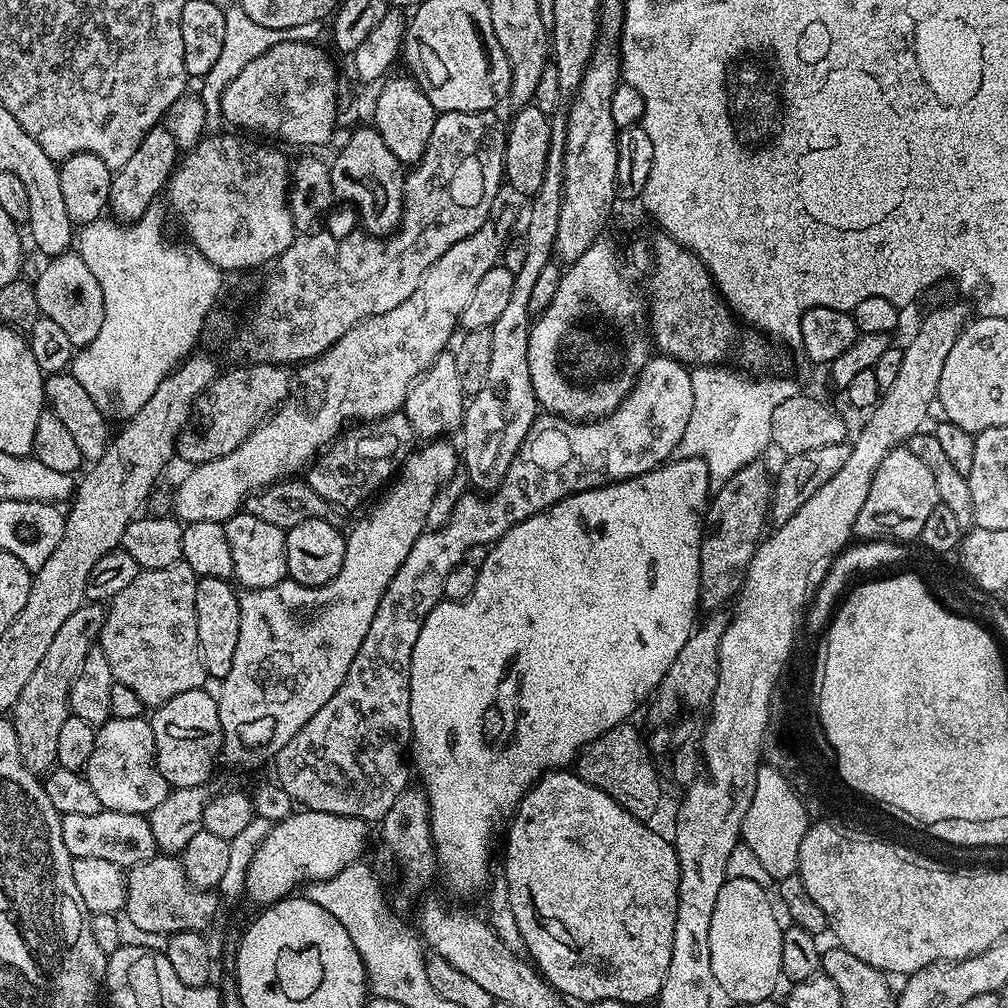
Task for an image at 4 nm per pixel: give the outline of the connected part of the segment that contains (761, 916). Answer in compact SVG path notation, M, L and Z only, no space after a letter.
M734 878L724 881L722 890L718 890L718 902L714 902L714 915L710 917L710 970L717 989L720 988L740 1006L750 1002L762 1002L773 999L772 991L776 983L782 980L782 938L784 928L768 901L765 885L749 882L747 878Z

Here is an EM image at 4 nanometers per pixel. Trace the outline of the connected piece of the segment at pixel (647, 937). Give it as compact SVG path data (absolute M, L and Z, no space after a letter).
M557 770L555 772L547 772L544 776L533 784L527 794L520 799L520 803L516 806L516 814L512 817L507 825L506 833L508 832L508 845L504 848L504 872L502 878L508 887L508 897L510 898L510 910L514 910L514 922L518 922L518 930L524 939L524 952L530 957L531 963L535 965L541 976L548 981L561 997L573 996L576 1000L585 1000L591 1002L601 1000L602 998L618 998L618 1002L622 1002L625 1006L632 1004L644 1004L655 1001L659 997L662 990L662 982L666 982L666 970L670 967L670 950L674 950L674 918L678 914L678 878L680 877L680 863L676 857L676 849L673 841L668 840L664 836L659 836L654 829L648 828L645 821L634 818L622 806L618 806L618 802L614 802L614 798L610 798L606 794L602 794L602 790L598 790L594 786L590 786L583 778L577 776L572 770Z

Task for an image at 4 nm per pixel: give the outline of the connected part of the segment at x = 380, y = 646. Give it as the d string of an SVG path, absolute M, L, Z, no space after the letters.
M656 354L649 358L640 375L636 377L635 385L628 392L627 398L603 420L577 422L551 414L537 415L518 450L518 454L514 458L514 462L510 464L510 470L506 470L506 478L498 485L495 492L488 495L471 494L472 496L462 497L453 506L452 517L445 522L444 528L436 528L433 532L432 529L426 530L422 533L418 542L414 542L414 546L410 546L410 554L406 554L406 562L402 562L402 566L398 566L398 574L394 574L390 586L386 586L386 594L382 594L382 602L378 602L378 610L374 613L374 622L370 622L370 630L366 630L366 638L362 638L362 646L358 646L358 654L354 654L354 662L350 662L350 670L346 670L346 678L342 682L342 686L338 686L338 690L334 690L334 698L330 698L330 702L326 702L326 706L322 706L322 710L318 710L318 714L314 714L314 718L310 718L310 722L306 722L306 726L302 726L302 730L298 730L298 734L294 734L294 738L290 738L290 742L286 742L286 746L282 746L282 750L278 750L278 754L274 757L274 765L276 764L275 783L279 784L282 790L286 790L286 794L290 794L293 802L299 805L301 809L309 812L353 816L365 822L379 822L384 819L386 810L390 810L390 806L394 806L394 798L398 798L398 794L402 794L402 790L409 787L410 784L410 780L408 780L410 764L406 757L409 755L412 742L410 658L414 654L414 642L418 642L418 634L422 631L422 622L426 622L430 610L434 610L434 606L438 606L441 600L444 599L444 587L446 586L446 578L450 575L450 570L454 570L454 566L465 563L467 556L464 555L467 554L468 548L476 548L479 544L484 544L483 546L495 545L496 541L502 539L515 524L526 518L534 518L534 514L539 512L547 512L550 506L562 502L567 496L601 488L607 484L617 484L619 480L629 480L635 476L641 476L660 467L661 464L671 461L674 453L679 449L682 434L686 432L686 422L690 420L690 410L694 408L694 386L690 386L691 377L692 373L689 365L682 364L679 360L669 356Z

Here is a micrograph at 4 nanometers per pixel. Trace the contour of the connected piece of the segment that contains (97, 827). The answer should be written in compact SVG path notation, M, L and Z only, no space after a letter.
M102 810L98 814L66 814L60 821L62 842L66 842L66 850L70 850L73 858L103 858L127 870L157 855L147 815Z

